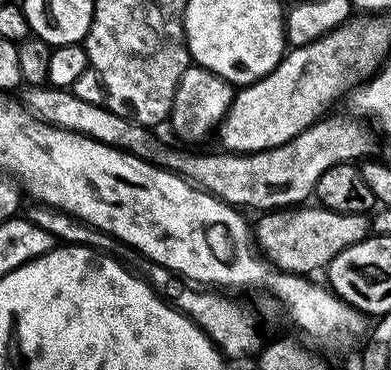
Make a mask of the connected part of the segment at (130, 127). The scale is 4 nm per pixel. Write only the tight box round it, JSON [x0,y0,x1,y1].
[20,87,375,210]

